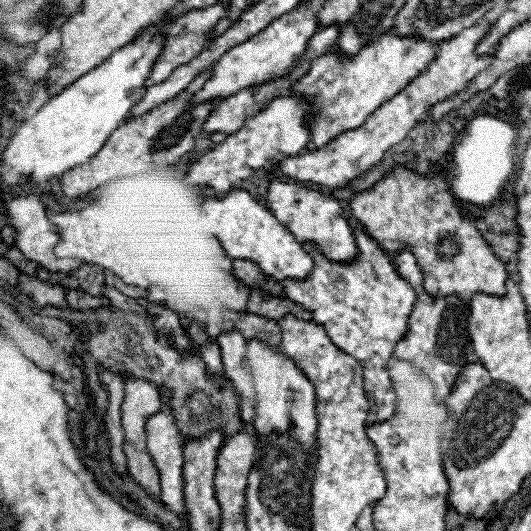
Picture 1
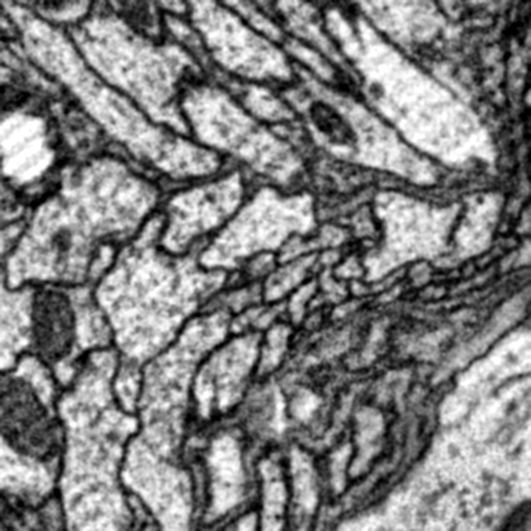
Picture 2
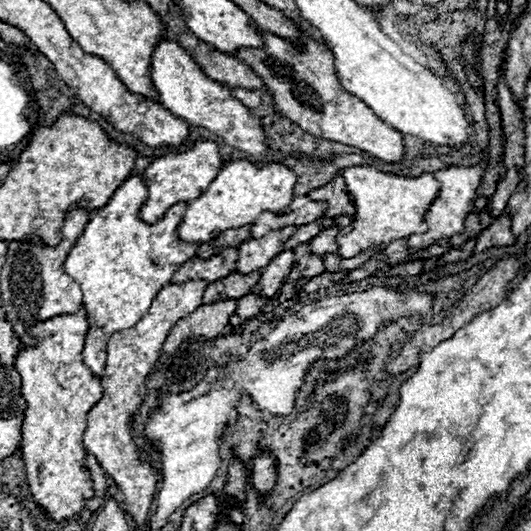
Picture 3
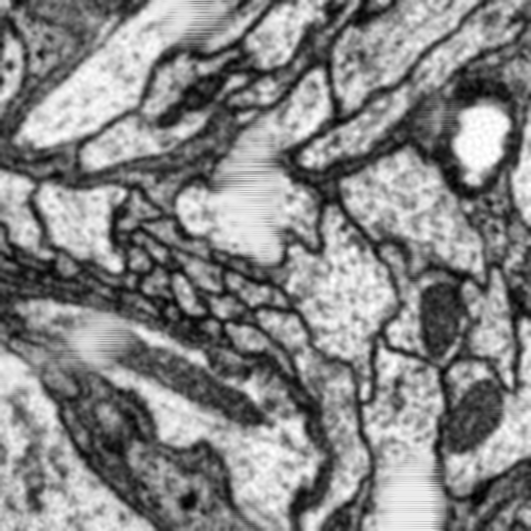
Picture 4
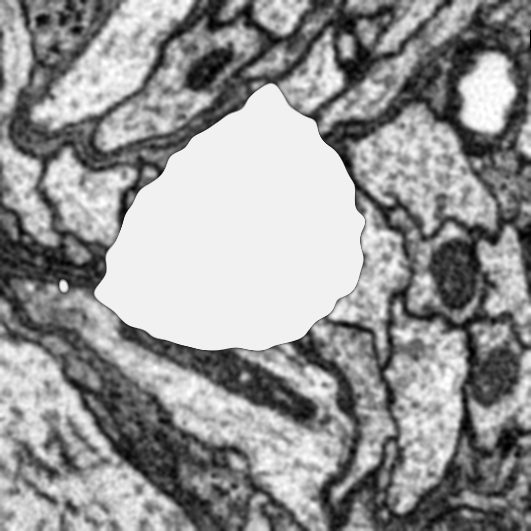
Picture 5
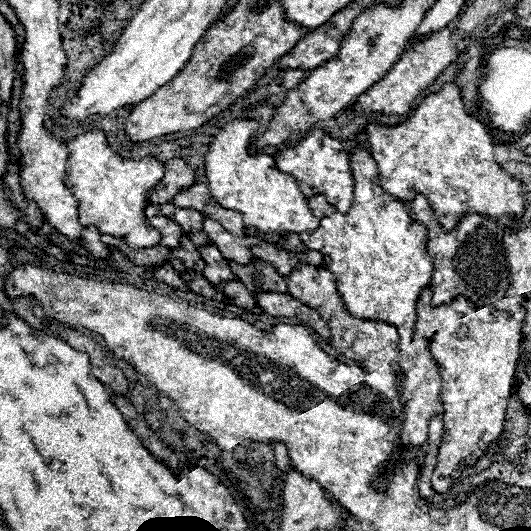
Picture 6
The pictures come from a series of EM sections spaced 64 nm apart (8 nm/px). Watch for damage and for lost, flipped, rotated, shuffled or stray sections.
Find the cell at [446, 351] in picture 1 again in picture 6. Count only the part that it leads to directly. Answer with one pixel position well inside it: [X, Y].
[471, 262]

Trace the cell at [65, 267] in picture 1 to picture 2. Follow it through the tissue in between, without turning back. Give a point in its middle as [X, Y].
[474, 233]

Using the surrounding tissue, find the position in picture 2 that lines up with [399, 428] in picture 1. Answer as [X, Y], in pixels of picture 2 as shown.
[109, 425]

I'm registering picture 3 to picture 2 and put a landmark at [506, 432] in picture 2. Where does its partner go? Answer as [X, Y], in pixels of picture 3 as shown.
[472, 415]

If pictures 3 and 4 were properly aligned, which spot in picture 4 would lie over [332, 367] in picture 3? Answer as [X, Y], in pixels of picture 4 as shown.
[126, 388]

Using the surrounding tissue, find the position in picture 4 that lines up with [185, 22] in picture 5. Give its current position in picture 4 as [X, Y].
[185, 42]

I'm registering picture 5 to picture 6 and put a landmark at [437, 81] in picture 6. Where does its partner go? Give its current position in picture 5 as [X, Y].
[411, 82]

